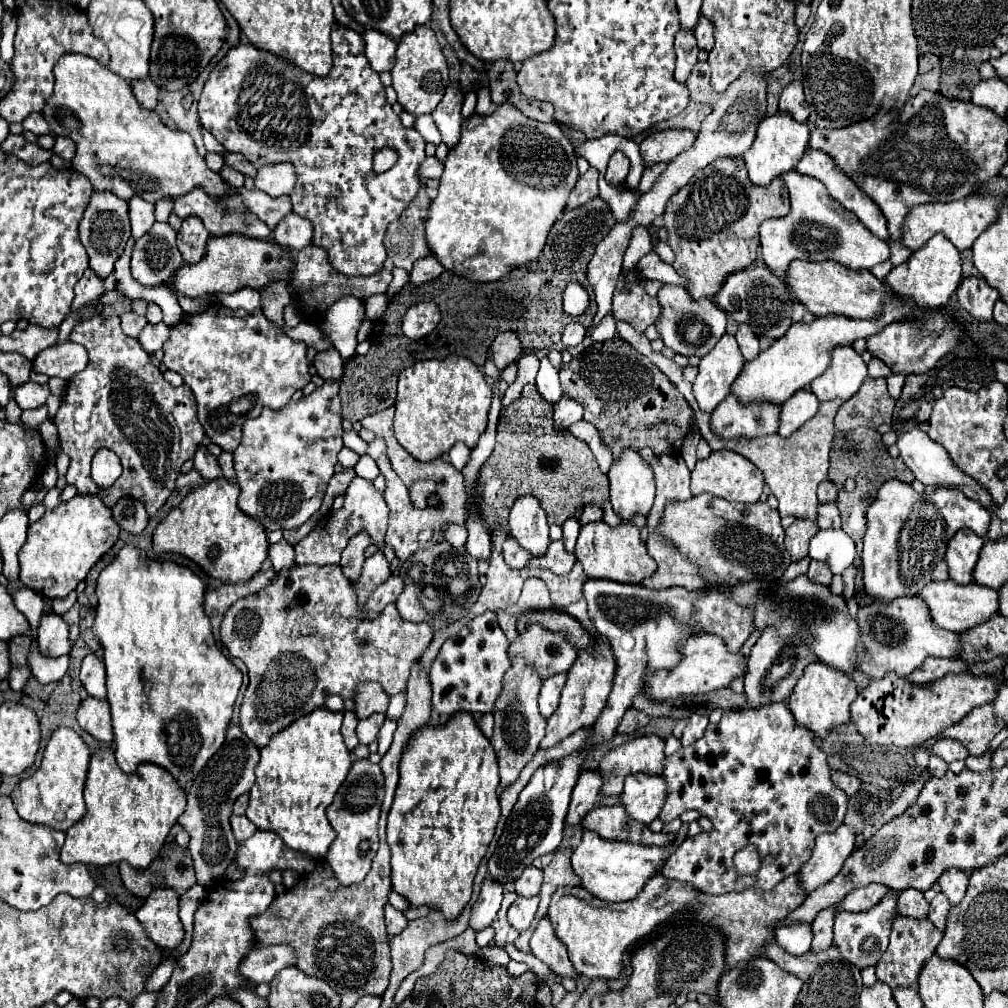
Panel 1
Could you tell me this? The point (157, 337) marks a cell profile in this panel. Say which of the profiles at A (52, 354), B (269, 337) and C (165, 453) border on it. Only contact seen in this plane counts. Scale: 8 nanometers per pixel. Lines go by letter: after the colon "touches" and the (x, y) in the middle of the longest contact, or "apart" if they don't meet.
A: apart
B: touches (167, 337)
C: touches (143, 347)

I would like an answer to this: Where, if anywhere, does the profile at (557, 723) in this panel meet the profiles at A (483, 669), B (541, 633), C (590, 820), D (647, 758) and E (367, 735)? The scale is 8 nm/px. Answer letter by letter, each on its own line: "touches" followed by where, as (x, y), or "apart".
A: apart
B: touches (574, 661)
C: apart
D: apart
E: apart

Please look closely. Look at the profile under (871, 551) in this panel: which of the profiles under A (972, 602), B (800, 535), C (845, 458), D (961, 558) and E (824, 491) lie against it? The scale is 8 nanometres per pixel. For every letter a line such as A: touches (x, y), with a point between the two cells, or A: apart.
A: touches (923, 586)
B: apart
C: touches (875, 496)
D: touches (956, 532)
E: apart

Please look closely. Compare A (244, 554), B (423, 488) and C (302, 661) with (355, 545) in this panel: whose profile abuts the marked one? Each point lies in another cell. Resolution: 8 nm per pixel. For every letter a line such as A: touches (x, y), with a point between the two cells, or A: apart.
A: apart
B: apart
C: touches (344, 574)

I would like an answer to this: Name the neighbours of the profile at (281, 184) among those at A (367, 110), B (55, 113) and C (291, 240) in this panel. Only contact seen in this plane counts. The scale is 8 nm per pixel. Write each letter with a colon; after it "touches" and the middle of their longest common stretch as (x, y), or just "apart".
A: touches (290, 163)
B: touches (271, 195)
C: apart

